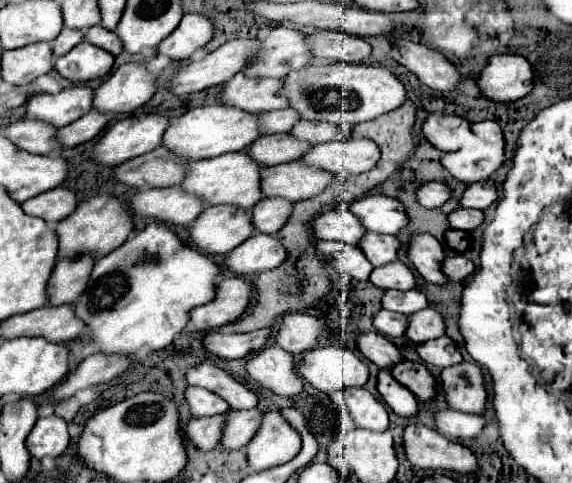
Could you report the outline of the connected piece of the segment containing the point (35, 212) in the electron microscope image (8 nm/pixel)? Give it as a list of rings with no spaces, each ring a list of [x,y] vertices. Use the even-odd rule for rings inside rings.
[[[54,188],[44,194],[38,194],[22,204],[22,210],[28,216],[42,218],[46,222],[58,222],[66,218],[78,204],[78,196],[66,188]]]

